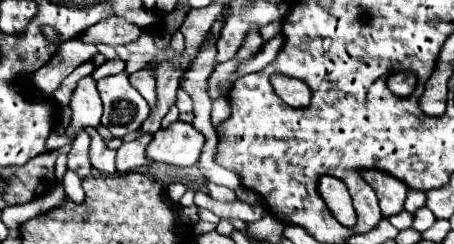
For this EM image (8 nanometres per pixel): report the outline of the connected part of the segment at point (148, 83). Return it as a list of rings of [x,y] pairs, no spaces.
[[[164,53],[162,58],[158,59],[156,63],[148,65],[142,71],[136,71],[130,75],[130,83],[132,87],[136,87],[136,91],[140,91],[140,95],[148,101],[150,109],[156,107],[156,83],[154,83],[154,71],[155,65],[167,61],[170,58],[168,53]]]

